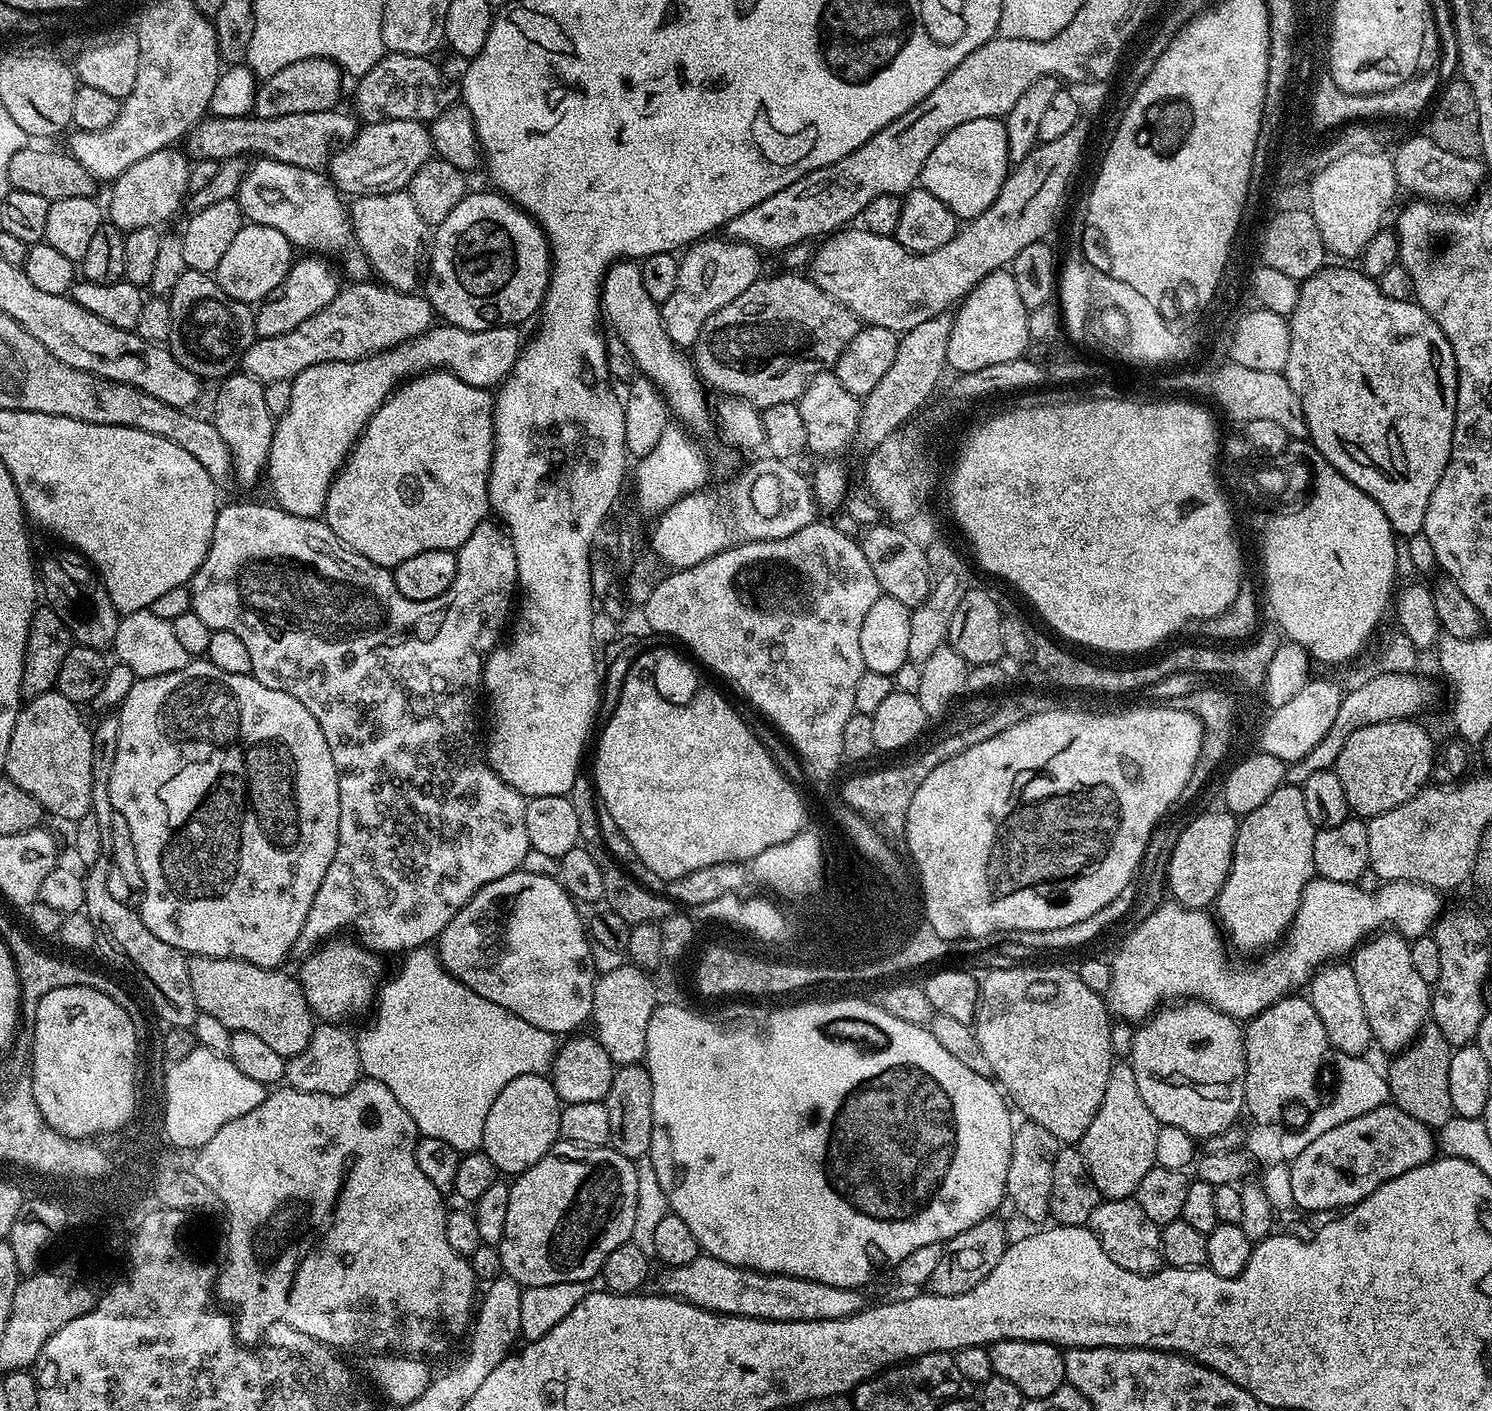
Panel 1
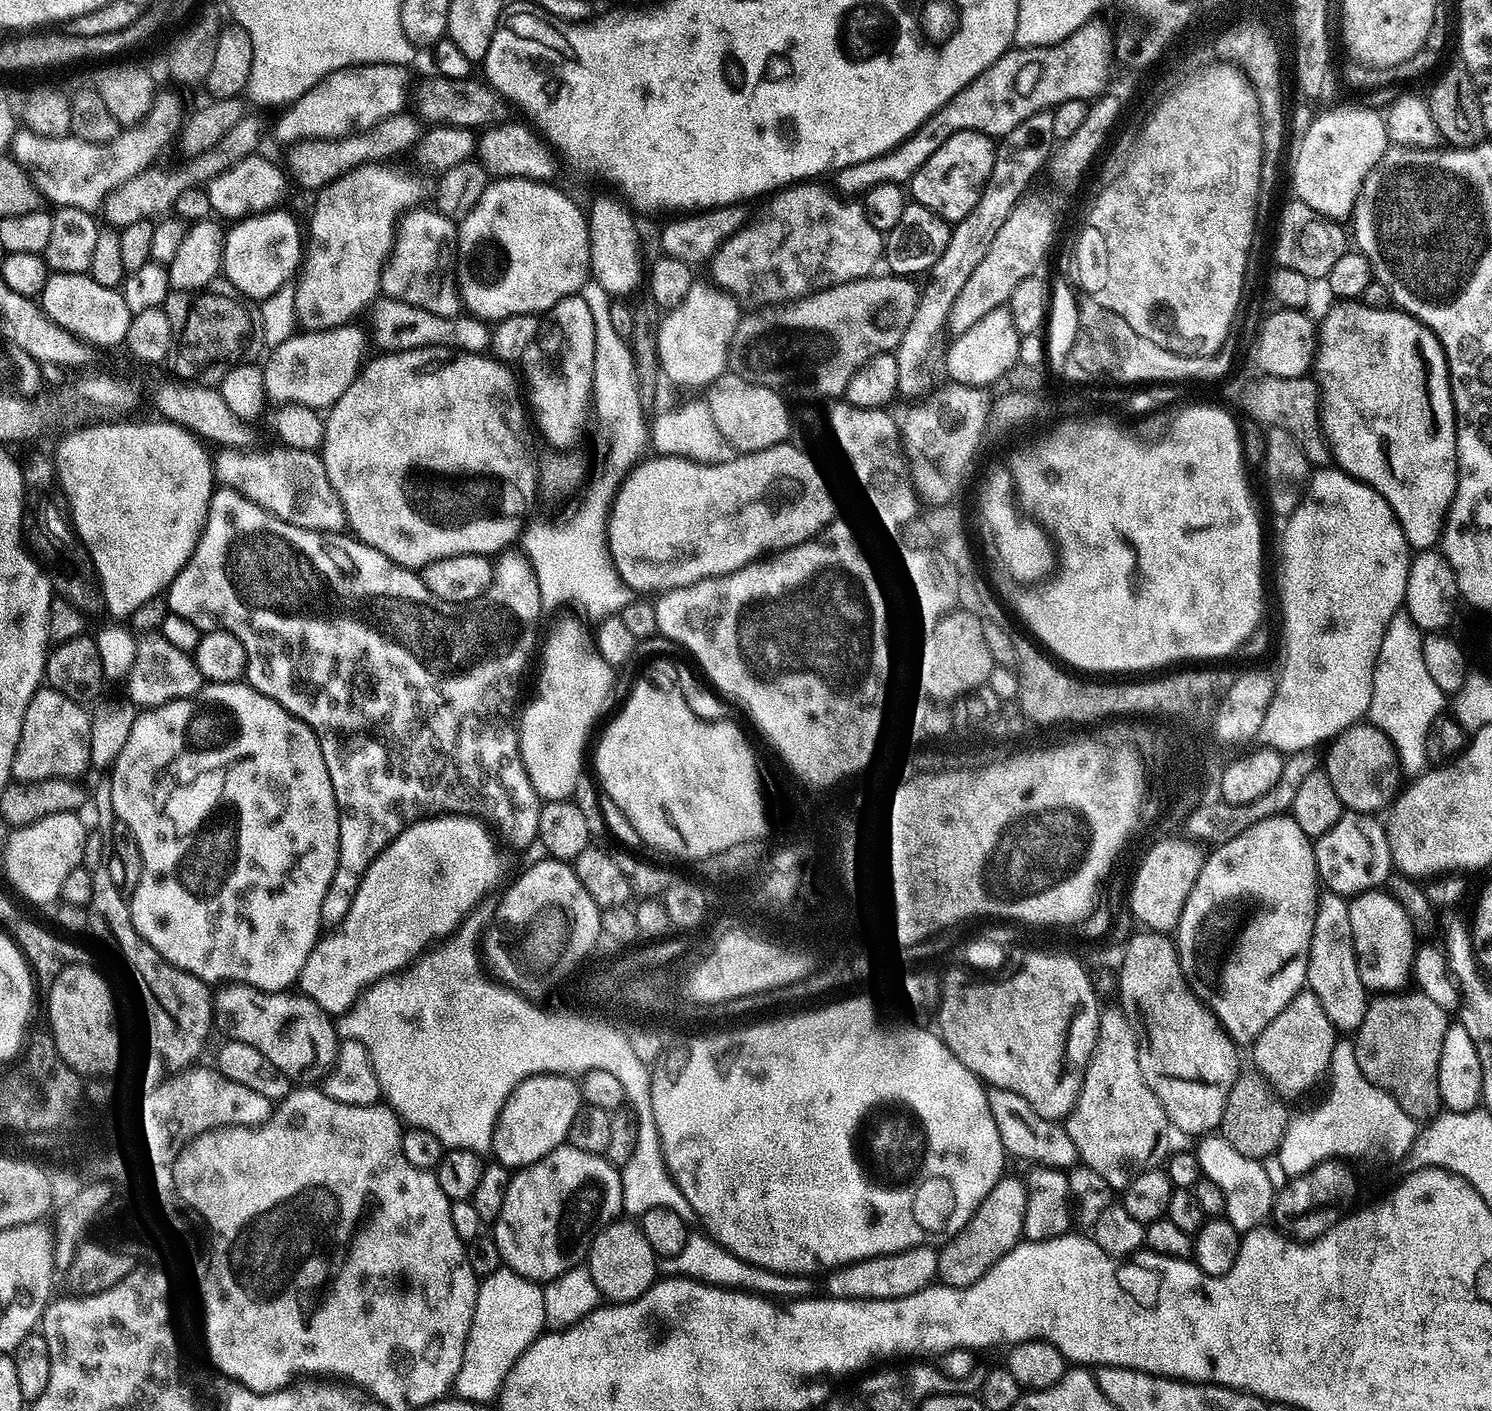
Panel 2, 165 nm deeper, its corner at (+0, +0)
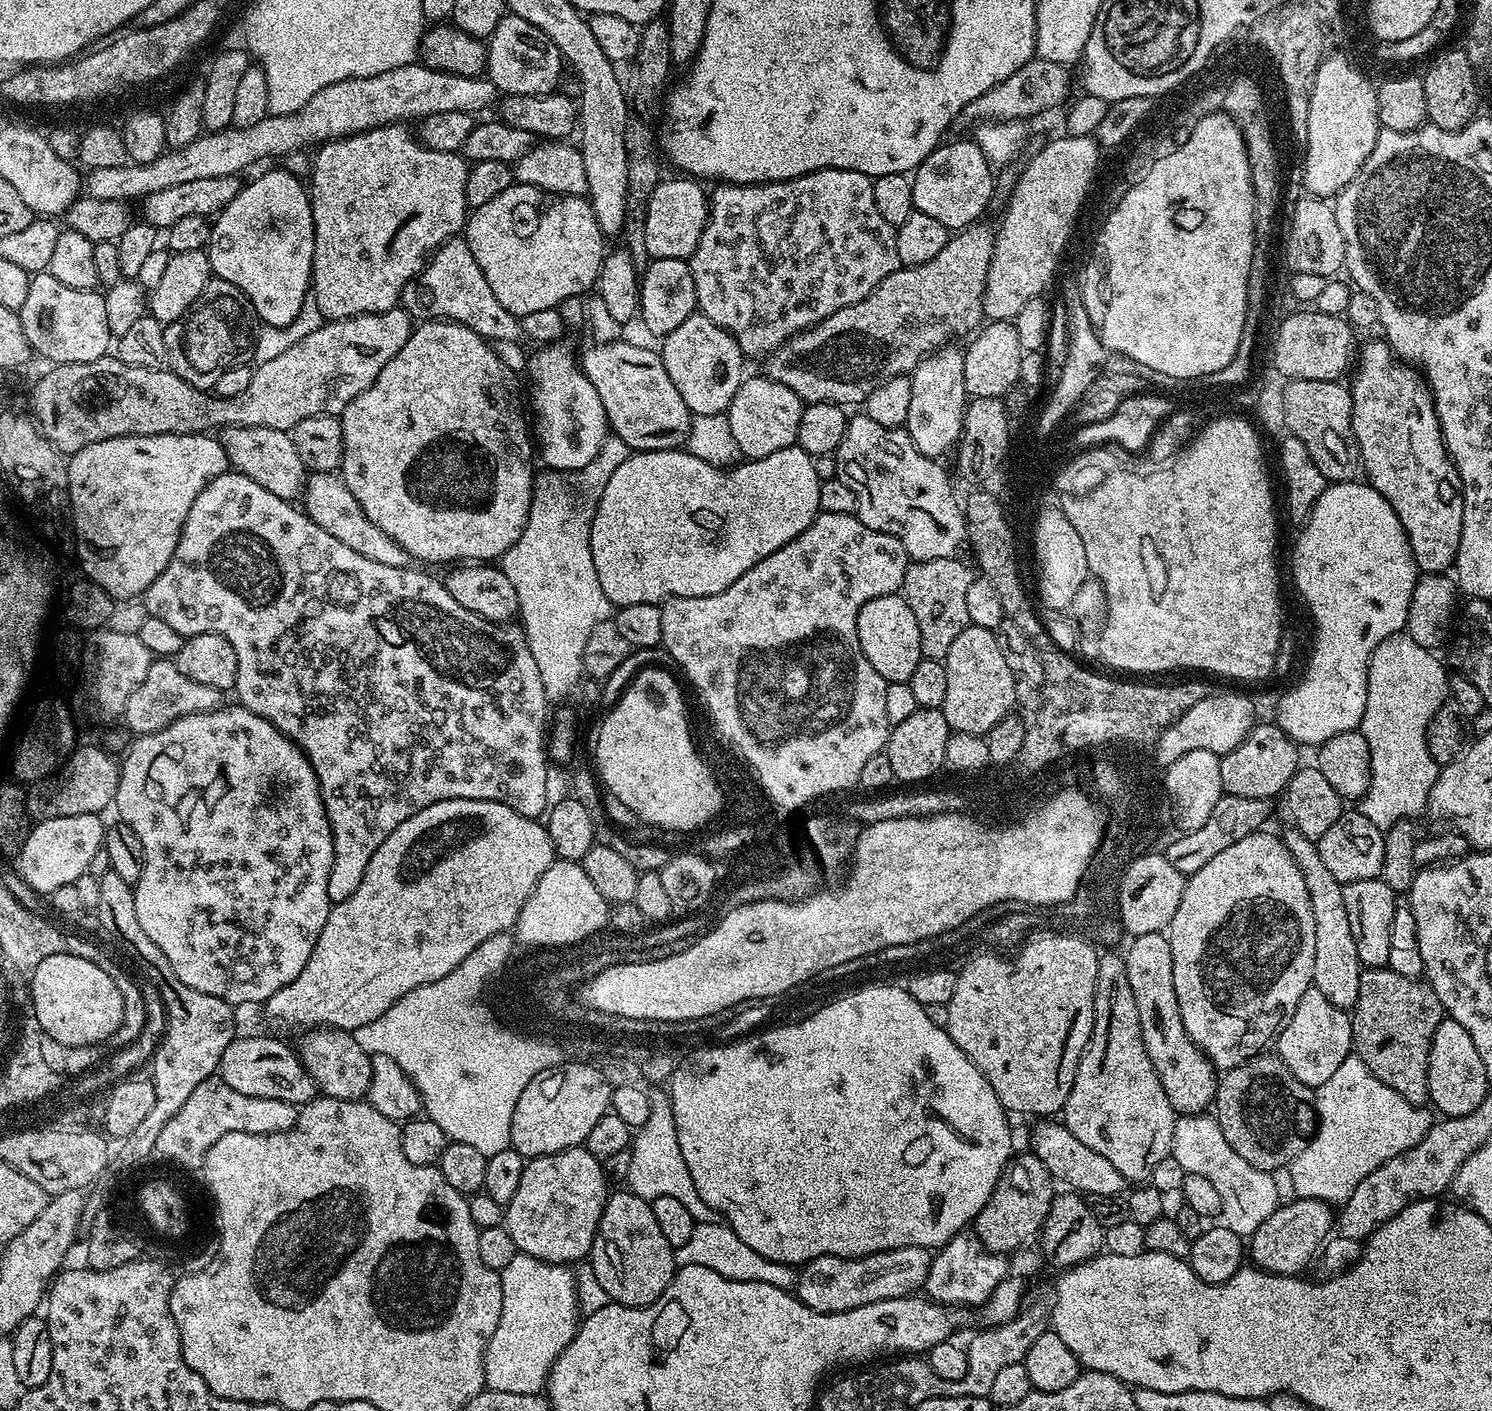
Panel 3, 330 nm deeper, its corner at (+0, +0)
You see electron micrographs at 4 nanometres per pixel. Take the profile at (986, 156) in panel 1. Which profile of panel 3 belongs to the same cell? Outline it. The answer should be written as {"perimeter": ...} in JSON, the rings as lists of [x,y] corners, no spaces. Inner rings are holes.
{"perimeter":[[[971,139],[948,143],[941,143],[914,169],[915,211],[938,218],[950,230],[963,230],[977,223],[991,202],[994,168]]]}

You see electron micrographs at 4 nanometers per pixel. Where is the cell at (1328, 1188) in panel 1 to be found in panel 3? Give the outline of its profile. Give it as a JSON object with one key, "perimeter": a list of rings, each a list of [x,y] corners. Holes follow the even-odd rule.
{"perimeter":[[[1293,1198],[1281,1203],[1280,1207],[1258,1226],[1258,1230],[1250,1237],[1250,1256],[1257,1265],[1263,1266],[1267,1271],[1276,1272],[1280,1276],[1300,1274],[1304,1267],[1312,1260],[1312,1255],[1321,1251],[1322,1245],[1329,1239],[1330,1216],[1328,1220],[1329,1205],[1323,1200],[1314,1198]]]}

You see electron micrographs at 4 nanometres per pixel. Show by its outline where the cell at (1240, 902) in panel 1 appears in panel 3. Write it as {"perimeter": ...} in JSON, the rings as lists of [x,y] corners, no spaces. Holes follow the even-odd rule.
{"perimeter":[[[1261,830],[1259,832],[1251,832],[1246,838],[1238,838],[1238,842],[1234,842],[1230,846],[1226,846],[1226,850],[1222,850],[1218,854],[1214,854],[1212,858],[1200,870],[1195,872],[1193,876],[1187,877],[1186,883],[1183,885],[1180,893],[1180,901],[1178,908],[1174,910],[1174,916],[1166,929],[1166,935],[1170,942],[1170,958],[1172,959],[1172,969],[1174,970],[1174,994],[1178,998],[1178,1010],[1182,1014],[1182,1022],[1186,1026],[1186,1034],[1190,1034],[1190,1038],[1198,1047],[1200,1047],[1204,1055],[1212,1062],[1212,1067],[1217,1070],[1227,1070],[1238,1066],[1242,1062],[1246,1062],[1257,1054],[1263,1053],[1264,1048],[1273,1043],[1274,1037],[1279,1033],[1282,1025],[1291,1016],[1292,1012],[1298,1006],[1298,1002],[1302,998],[1302,994],[1306,994],[1308,988],[1313,987],[1312,970],[1314,964],[1314,910],[1310,906],[1310,890],[1306,890],[1306,878],[1302,878],[1302,870],[1298,870],[1298,862],[1294,862],[1294,858],[1290,854],[1290,850],[1284,845],[1283,839],[1279,835],[1271,836],[1268,830]]]}

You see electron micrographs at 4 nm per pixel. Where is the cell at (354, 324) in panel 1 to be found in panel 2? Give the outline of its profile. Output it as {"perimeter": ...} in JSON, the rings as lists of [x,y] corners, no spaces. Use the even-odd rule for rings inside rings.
{"perimeter":[[[377,298],[367,309],[370,340],[380,347],[381,353],[405,352],[415,348],[442,346],[453,348],[459,352],[483,353],[490,344],[490,328],[483,320],[477,320],[471,314],[459,316],[443,316],[430,314],[430,310],[418,310],[418,306],[410,306],[406,302]]]}

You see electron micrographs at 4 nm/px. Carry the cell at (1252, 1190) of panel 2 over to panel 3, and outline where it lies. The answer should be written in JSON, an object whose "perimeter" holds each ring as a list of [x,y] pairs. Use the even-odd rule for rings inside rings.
{"perimeter":[[[1181,1115],[1174,1126],[1170,1155],[1176,1159],[1178,1166],[1182,1166],[1185,1174],[1202,1174],[1202,1178],[1208,1179],[1217,1188],[1222,1198],[1220,1216],[1223,1227],[1234,1230],[1234,1234],[1241,1238],[1251,1237],[1282,1203],[1278,1189],[1274,1187],[1272,1173],[1250,1166],[1246,1158],[1234,1154],[1234,1146],[1226,1142],[1226,1134],[1222,1134],[1215,1115]]]}

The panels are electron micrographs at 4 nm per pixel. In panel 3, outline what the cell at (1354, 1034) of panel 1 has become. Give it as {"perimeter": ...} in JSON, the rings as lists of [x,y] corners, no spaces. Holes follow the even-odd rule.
{"perimeter":[[[1288,826],[1282,832],[1284,845],[1290,850],[1302,878],[1306,878],[1306,890],[1310,890],[1310,906],[1314,910],[1314,964],[1313,985],[1335,1008],[1350,1010],[1358,1002],[1358,986],[1362,965],[1358,948],[1354,946],[1354,934],[1350,934],[1350,918],[1346,914],[1346,902],[1342,902],[1344,885],[1334,878],[1323,865],[1316,841],[1306,838],[1297,828]]]}

